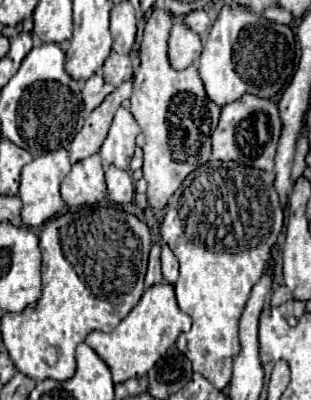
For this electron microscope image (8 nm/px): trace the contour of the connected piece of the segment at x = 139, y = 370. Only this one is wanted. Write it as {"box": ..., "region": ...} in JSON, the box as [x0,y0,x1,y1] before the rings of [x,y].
{"box":[86,283,190,383],"region":[[[158,283],[144,291],[138,305],[120,321],[120,325],[114,331],[110,333],[92,331],[86,337],[86,343],[106,361],[106,365],[112,371],[114,383],[122,383],[132,377],[144,377],[160,359],[160,351],[172,347],[178,335],[188,329],[190,329],[190,317],[180,311],[174,297],[174,287]]]}

